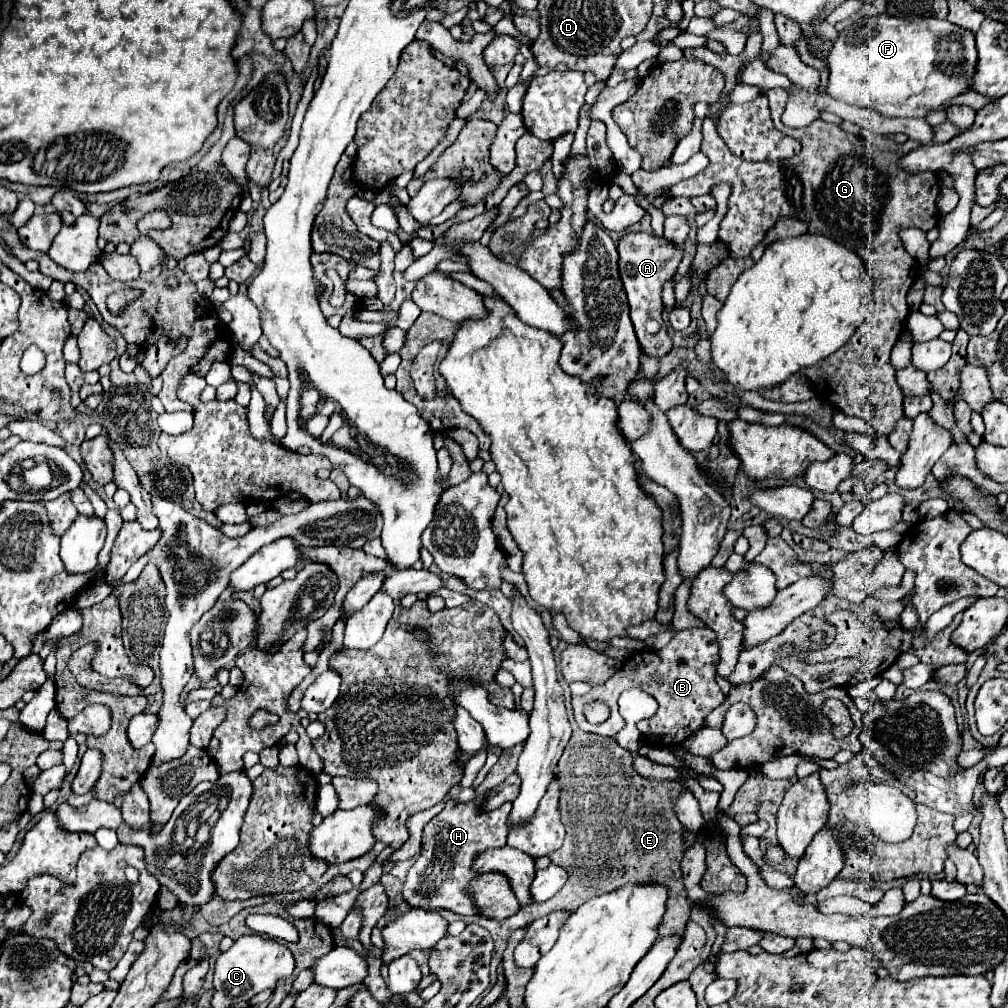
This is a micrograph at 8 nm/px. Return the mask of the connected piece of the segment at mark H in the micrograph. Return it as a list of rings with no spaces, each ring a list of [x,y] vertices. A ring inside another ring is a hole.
[[[487,793],[467,803],[449,799],[445,809],[425,825],[421,857],[417,857],[415,865],[409,869],[403,887],[403,897],[405,901],[409,901],[409,905],[421,909],[443,907],[461,915],[479,913],[475,899],[469,893],[471,881],[481,875],[473,869],[473,865],[483,851],[503,847],[507,843],[507,813],[511,811],[511,803],[505,803],[493,811],[483,811],[485,797]]]

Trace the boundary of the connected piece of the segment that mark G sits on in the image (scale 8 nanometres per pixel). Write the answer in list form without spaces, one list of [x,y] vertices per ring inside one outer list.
[[[735,83],[733,91],[727,93],[729,103],[727,105],[735,105],[735,103],[745,103],[745,101],[753,101],[755,97],[765,95],[769,99],[769,103],[773,105],[773,123],[775,127],[779,127],[781,133],[789,133],[789,137],[795,137],[801,141],[801,153],[787,159],[787,161],[761,161],[761,163],[753,163],[753,161],[743,161],[739,157],[735,157],[721,141],[721,137],[717,135],[715,129],[715,119],[711,115],[707,115],[703,119],[703,153],[711,159],[709,165],[697,173],[691,179],[685,179],[677,185],[671,187],[671,195],[679,197],[679,195],[701,195],[701,193],[711,193],[711,189],[719,183],[729,183],[731,185],[731,195],[727,201],[727,213],[719,225],[719,241],[727,245],[729,257],[731,259],[743,258],[743,254],[749,254],[761,242],[763,235],[775,225],[777,219],[781,217],[797,217],[809,223],[809,231],[813,233],[823,233],[829,235],[831,239],[849,245],[849,249],[855,249],[857,253],[863,255],[863,259],[867,261],[871,275],[875,277],[875,291],[873,291],[873,303],[871,303],[871,317],[867,317],[863,321],[863,325],[859,325],[859,329],[855,329],[855,335],[851,337],[851,341],[847,341],[839,351],[835,351],[831,357],[827,357],[827,361],[819,361],[819,365],[801,369],[801,373],[813,381],[815,387],[821,387],[821,383],[825,385],[825,399],[829,403],[835,403],[837,409],[841,409],[845,415],[857,415],[863,417],[879,435],[889,435],[895,425],[905,417],[903,413],[903,393],[895,381],[895,369],[889,363],[889,355],[893,345],[899,339],[899,333],[903,331],[903,323],[909,317],[909,305],[907,305],[907,291],[911,289],[911,285],[915,283],[915,261],[913,257],[905,251],[903,243],[901,243],[901,229],[903,227],[937,227],[937,219],[939,219],[939,209],[935,205],[935,197],[939,193],[939,179],[937,173],[933,171],[925,171],[925,173],[907,173],[903,169],[897,167],[897,159],[903,153],[909,153],[911,149],[917,149],[919,143],[917,141],[905,141],[901,145],[899,151],[889,153],[889,151],[879,151],[875,149],[871,143],[867,143],[863,137],[851,137],[851,139],[843,139],[843,131],[833,125],[827,123],[823,119],[813,121],[809,127],[803,129],[789,129],[781,123],[781,113],[785,109],[785,99],[783,99],[783,89],[775,87],[775,89],[761,89],[757,85],[747,85],[747,83]]]

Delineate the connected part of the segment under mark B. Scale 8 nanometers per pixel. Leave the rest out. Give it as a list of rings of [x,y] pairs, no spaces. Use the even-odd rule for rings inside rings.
[[[693,627],[693,629],[679,631],[667,647],[663,647],[659,651],[645,649],[641,653],[631,653],[625,662],[615,672],[615,677],[611,677],[611,681],[607,681],[607,685],[603,685],[603,689],[591,689],[583,697],[573,697],[575,721],[579,723],[579,727],[583,731],[599,733],[605,737],[615,737],[615,733],[625,727],[625,719],[621,717],[619,709],[617,709],[617,699],[623,689],[639,687],[657,699],[659,709],[653,717],[639,721],[637,729],[641,731],[645,743],[659,745],[659,747],[673,747],[673,745],[679,745],[685,739],[689,739],[699,729],[703,729],[707,715],[725,701],[725,695],[721,693],[719,685],[715,683],[717,665],[719,665],[719,643],[717,643],[715,633],[711,633],[711,629],[707,629],[707,627],[703,627],[703,629]],[[589,701],[603,701],[609,707],[609,719],[599,725],[589,723],[583,715],[583,707]]]

